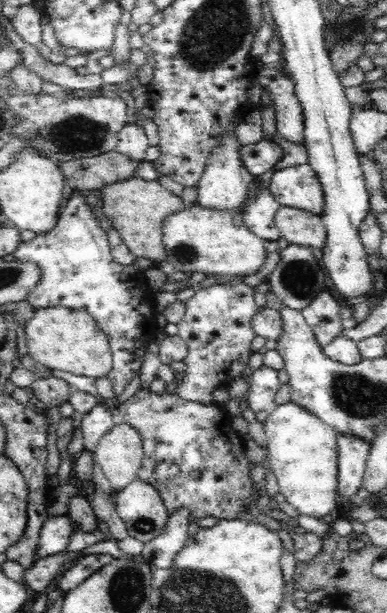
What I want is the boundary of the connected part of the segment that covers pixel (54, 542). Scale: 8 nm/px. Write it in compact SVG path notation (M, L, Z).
M69 515L50 516L41 528L37 558L65 551L71 536L76 533L74 521Z

